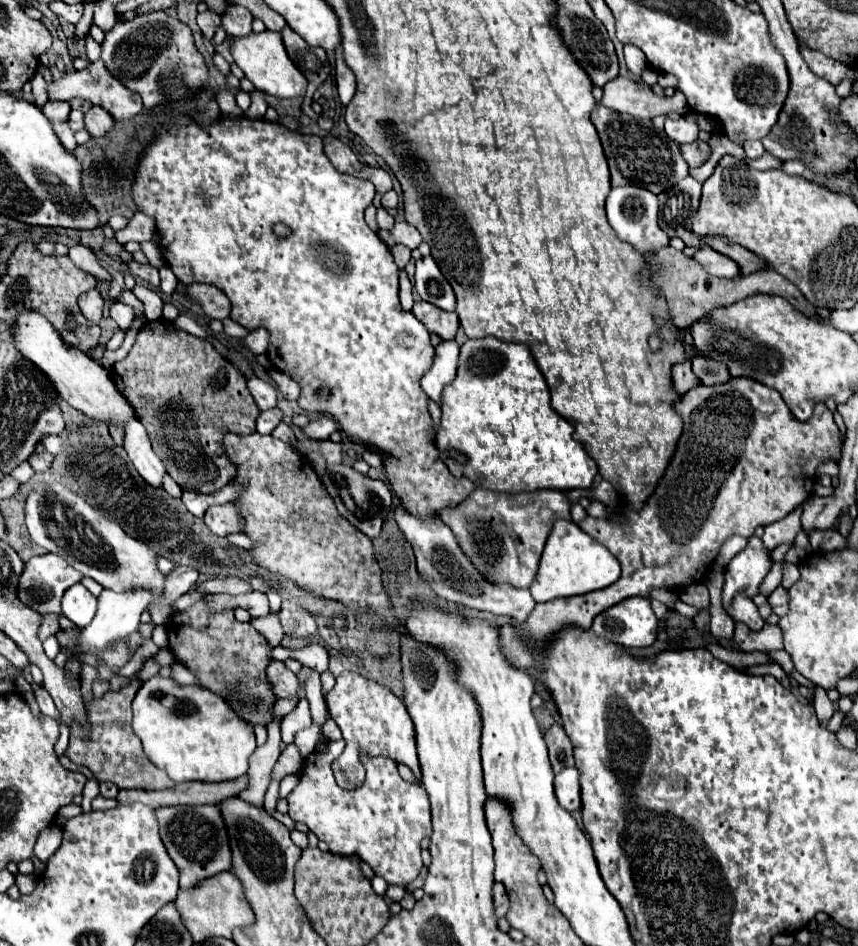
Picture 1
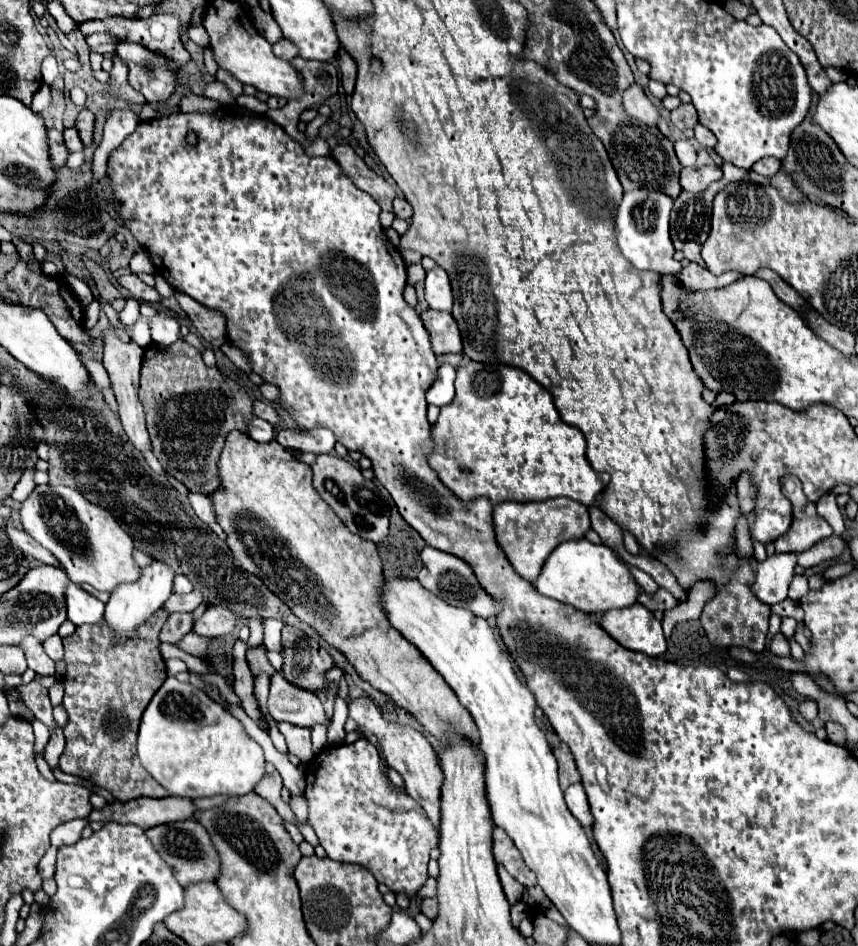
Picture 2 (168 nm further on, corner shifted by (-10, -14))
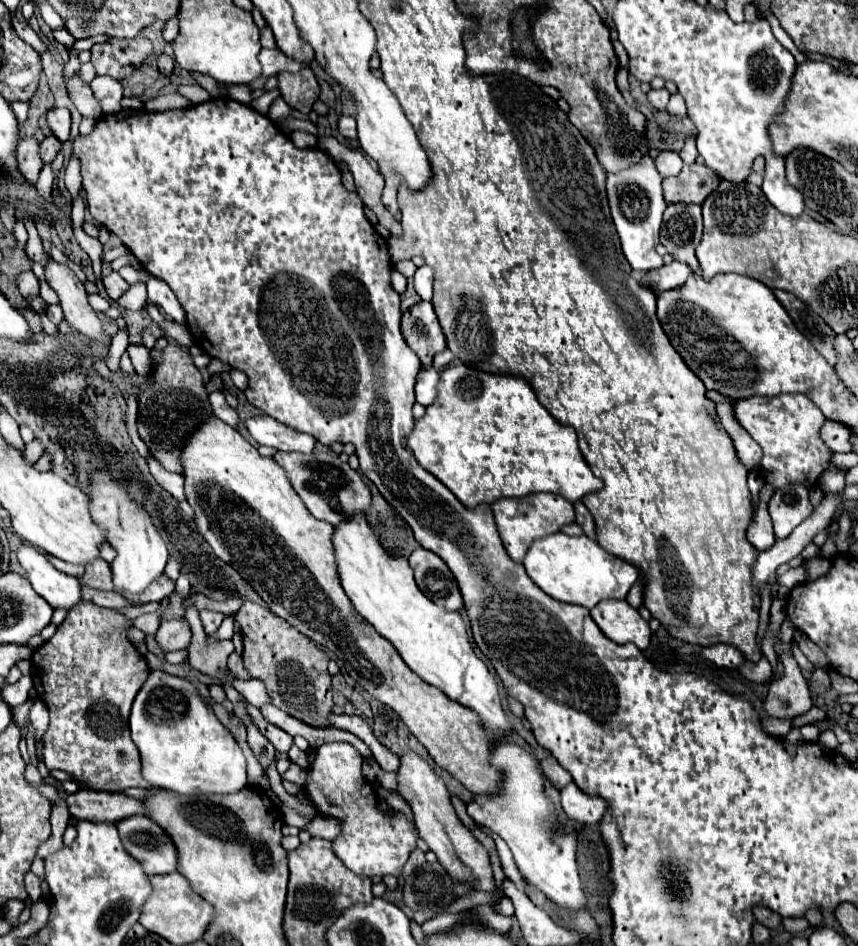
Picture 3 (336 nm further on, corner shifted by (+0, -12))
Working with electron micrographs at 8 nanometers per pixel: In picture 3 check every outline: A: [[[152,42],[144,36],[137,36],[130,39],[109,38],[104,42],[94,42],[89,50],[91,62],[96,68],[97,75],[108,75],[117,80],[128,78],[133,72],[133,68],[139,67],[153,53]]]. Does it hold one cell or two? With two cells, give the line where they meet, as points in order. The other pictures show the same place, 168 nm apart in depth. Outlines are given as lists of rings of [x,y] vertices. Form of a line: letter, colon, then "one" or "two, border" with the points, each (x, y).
A: one

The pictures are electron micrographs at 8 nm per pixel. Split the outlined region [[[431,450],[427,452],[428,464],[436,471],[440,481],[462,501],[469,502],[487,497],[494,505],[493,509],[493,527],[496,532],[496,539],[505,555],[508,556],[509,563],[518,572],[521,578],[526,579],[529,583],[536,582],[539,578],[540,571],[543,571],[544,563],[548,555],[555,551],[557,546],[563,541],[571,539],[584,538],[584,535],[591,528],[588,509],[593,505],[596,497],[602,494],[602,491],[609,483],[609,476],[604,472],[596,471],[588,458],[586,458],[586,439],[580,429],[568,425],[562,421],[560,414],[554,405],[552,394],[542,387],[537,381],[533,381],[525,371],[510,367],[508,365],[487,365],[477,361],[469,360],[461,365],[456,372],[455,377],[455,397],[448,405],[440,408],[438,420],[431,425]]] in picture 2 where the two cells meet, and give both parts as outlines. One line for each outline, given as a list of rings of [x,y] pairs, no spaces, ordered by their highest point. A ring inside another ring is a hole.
[[[469,360],[461,365],[456,372],[455,377],[455,397],[448,405],[440,408],[438,420],[431,425],[431,450],[427,452],[428,464],[436,471],[440,481],[462,501],[469,502],[479,499],[479,497],[487,497],[493,505],[508,501],[529,502],[529,501],[544,501],[553,497],[566,497],[578,503],[582,503],[586,507],[593,505],[596,497],[602,494],[602,491],[609,483],[609,476],[604,472],[596,471],[588,458],[586,458],[586,439],[580,429],[568,425],[562,421],[560,414],[554,405],[552,394],[547,389],[542,387],[537,381],[533,381],[525,371],[510,367],[508,365],[487,365],[477,361]]]
[[[559,495],[544,501],[508,501],[494,505],[493,527],[509,563],[521,578],[534,583],[543,571],[548,555],[563,541],[584,538],[591,528],[591,521],[585,505]]]

